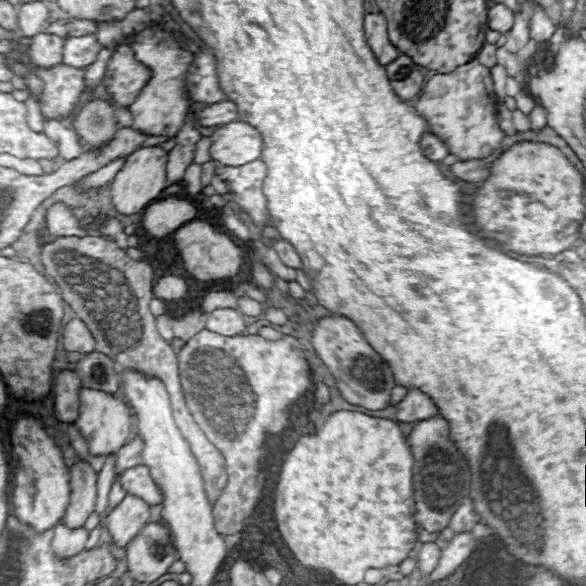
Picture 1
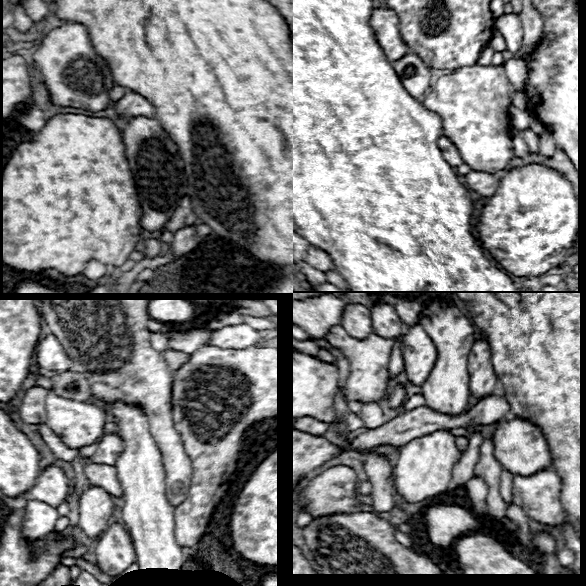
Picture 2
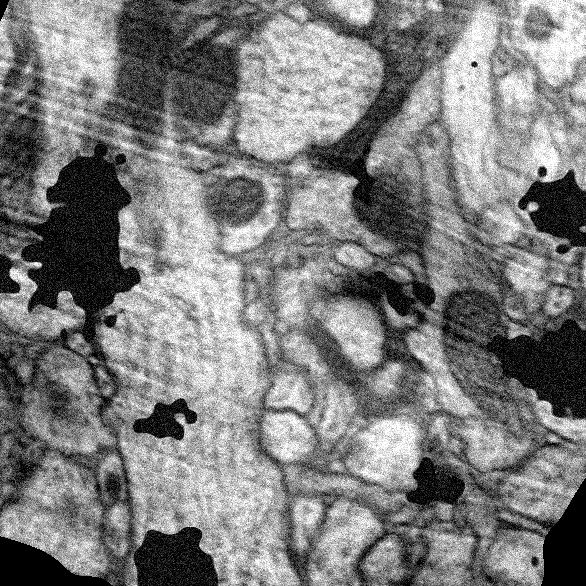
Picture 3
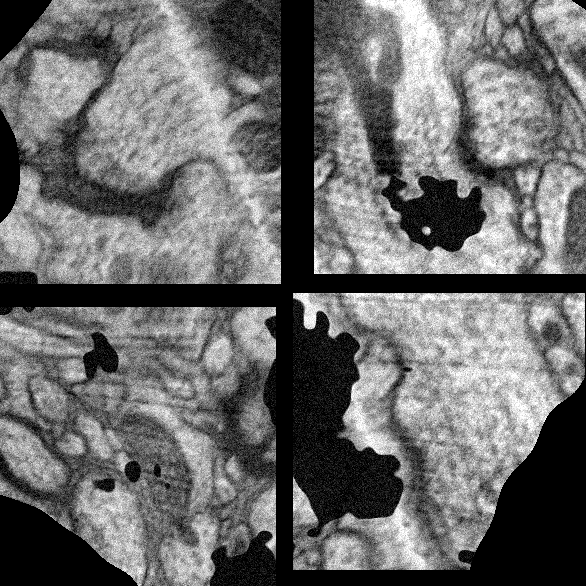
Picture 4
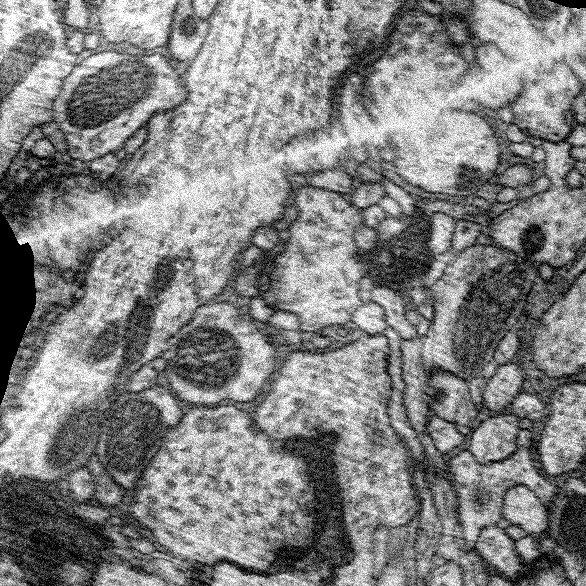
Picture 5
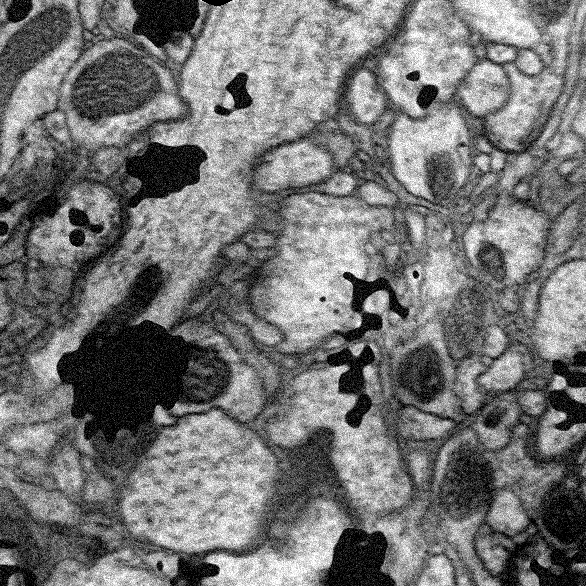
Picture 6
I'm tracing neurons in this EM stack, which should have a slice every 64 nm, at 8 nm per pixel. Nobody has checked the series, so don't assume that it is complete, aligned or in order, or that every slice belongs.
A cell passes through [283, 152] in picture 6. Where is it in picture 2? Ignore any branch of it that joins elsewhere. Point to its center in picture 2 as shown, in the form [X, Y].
[520, 448]

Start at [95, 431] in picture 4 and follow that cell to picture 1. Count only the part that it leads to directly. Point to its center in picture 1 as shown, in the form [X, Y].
[107, 425]

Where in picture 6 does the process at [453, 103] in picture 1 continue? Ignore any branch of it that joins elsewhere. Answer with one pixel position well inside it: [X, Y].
[146, 91]

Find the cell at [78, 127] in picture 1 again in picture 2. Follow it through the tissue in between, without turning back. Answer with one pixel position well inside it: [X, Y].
[396, 397]

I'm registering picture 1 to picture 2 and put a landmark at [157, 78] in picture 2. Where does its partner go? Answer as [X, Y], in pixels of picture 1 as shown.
[448, 372]

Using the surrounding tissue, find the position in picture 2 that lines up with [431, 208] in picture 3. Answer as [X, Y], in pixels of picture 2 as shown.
[172, 421]

